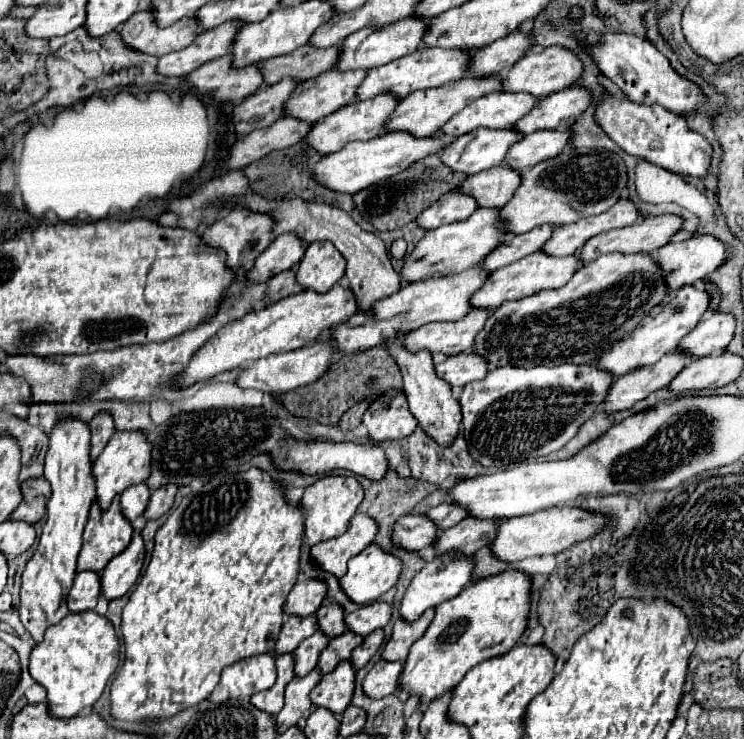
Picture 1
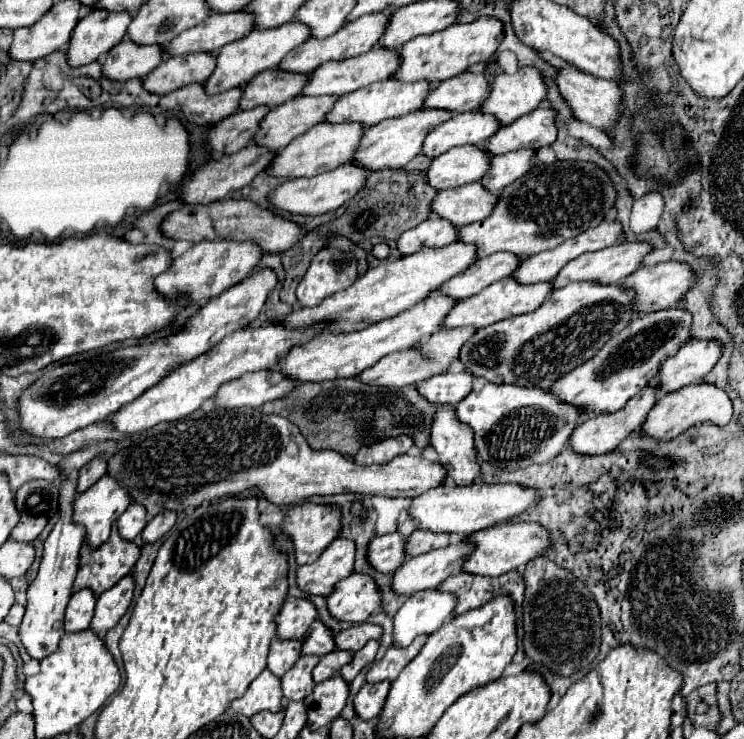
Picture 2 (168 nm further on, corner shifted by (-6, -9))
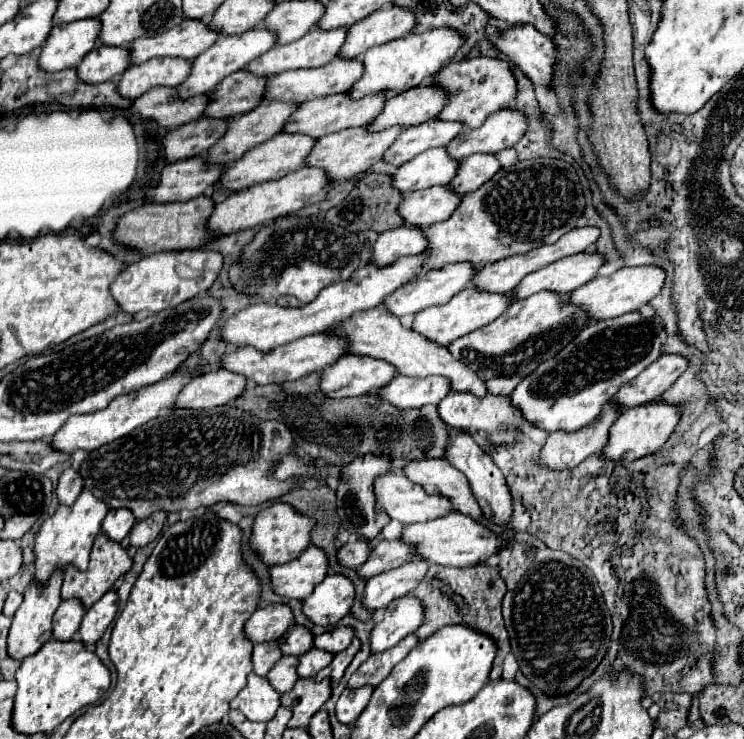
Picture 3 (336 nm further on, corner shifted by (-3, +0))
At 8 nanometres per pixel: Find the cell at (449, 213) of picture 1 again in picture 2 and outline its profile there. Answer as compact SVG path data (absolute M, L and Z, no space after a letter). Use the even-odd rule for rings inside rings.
M427 218L419 226L403 232L397 240L401 256L415 254L423 248L443 248L457 240L457 228L441 218Z

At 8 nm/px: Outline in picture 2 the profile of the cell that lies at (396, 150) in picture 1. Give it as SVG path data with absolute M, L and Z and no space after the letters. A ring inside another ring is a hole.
M347 162L347 164L337 166L331 172L323 172L323 174L317 174L313 178L285 180L279 188L275 188L273 192L269 192L267 200L277 210L281 210L281 212L301 214L301 216L319 216L319 214L325 214L325 212L333 212L341 204L345 204L347 200L351 200L363 188L365 180L367 180L367 170L359 168L353 162Z

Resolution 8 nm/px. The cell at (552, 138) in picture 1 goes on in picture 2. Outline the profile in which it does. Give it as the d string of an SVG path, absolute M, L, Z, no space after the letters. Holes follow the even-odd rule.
M515 150L515 152L501 154L501 156L493 156L491 168L487 176L479 180L479 184L483 184L483 188L487 188L489 192L499 194L507 184L515 182L533 166L531 164L533 154L535 154L533 150Z

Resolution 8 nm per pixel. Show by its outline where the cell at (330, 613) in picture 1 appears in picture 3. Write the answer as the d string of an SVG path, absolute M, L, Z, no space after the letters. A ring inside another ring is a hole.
M294 625L288 629L288 635L280 641L280 649L284 655L304 655L314 647L314 635L310 629L302 625Z

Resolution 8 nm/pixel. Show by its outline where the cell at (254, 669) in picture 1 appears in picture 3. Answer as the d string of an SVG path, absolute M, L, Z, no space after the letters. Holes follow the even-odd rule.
M250 673L248 685L232 699L230 709L242 711L250 721L270 721L280 707L280 697L266 677Z

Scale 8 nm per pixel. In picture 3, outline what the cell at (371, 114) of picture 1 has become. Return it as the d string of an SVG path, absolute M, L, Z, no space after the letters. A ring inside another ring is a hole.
M282 131L276 137L272 137L270 141L266 141L262 145L254 147L252 151L248 151L242 159L234 161L228 167L228 175L224 175L224 179L220 179L220 185L224 185L226 189L232 189L232 191L240 191L240 189L252 187L256 183L280 179L280 177L284 177L292 171L298 171L306 165L306 159L312 153L314 143L316 143L316 139L306 135L306 133L286 133L286 131Z

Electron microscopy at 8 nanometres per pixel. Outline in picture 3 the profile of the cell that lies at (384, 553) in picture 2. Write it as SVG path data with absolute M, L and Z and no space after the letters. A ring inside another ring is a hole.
M358 539L358 541L352 541L352 543L344 543L338 551L338 561L342 565L348 565L348 567L354 567L358 569L360 565L366 563L366 559L370 557L370 543L366 539Z

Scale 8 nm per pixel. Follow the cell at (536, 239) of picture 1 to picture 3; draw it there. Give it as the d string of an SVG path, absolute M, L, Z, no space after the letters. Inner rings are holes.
M452 263L442 269L430 269L428 273L420 273L416 279L412 279L412 283L406 283L404 287L400 287L392 295L388 295L384 305L388 305L390 313L396 317L416 315L418 311L422 311L426 307L448 303L456 293L460 293L464 287L468 287L472 283L476 273L478 273L478 267L474 267L472 263Z

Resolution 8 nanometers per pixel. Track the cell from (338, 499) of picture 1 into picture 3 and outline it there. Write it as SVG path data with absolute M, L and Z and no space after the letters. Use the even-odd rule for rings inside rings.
M278 501L278 503L262 509L256 515L250 545L252 545L252 549L256 549L262 555L262 559L268 565L282 565L282 563L296 559L300 553L304 553L308 549L310 533L314 527L316 527L316 519L310 519L308 515L296 511L290 503Z

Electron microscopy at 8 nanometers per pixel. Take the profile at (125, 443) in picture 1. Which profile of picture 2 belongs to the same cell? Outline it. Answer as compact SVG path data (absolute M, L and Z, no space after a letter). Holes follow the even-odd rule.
M103 476L95 486L83 492L73 502L75 524L85 528L85 544L99 548L107 542L113 522L131 504L127 488L111 476Z

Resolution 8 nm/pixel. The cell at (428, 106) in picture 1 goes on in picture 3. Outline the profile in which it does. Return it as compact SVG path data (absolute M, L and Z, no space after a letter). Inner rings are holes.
M368 125L364 127L350 127L326 137L320 137L316 141L316 147L312 149L312 155L308 157L308 165L318 165L328 171L330 181L344 181L344 179L354 179L356 175L364 173L370 169L374 163L378 163L388 147L396 141L396 137L404 131L406 127L388 127L382 131L368 131Z

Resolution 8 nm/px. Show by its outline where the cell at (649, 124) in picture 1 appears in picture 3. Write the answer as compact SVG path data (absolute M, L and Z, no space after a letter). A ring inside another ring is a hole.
M510 27L508 31L502 31L496 47L508 55L508 59L514 61L534 85L546 89L552 87L560 59L558 47L548 35L536 31L534 27Z

